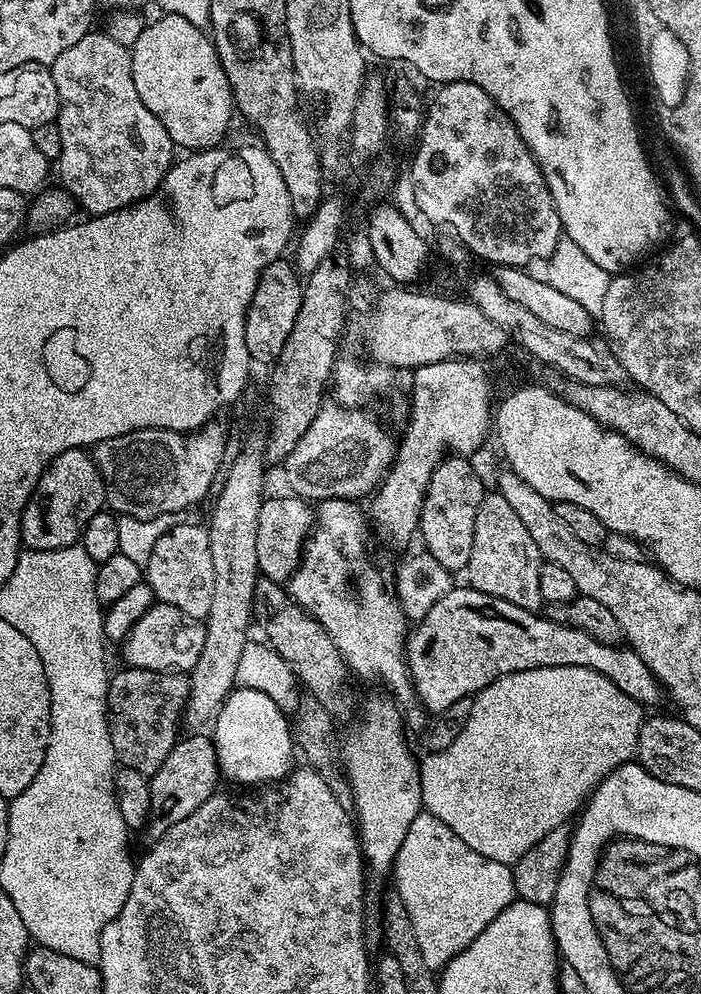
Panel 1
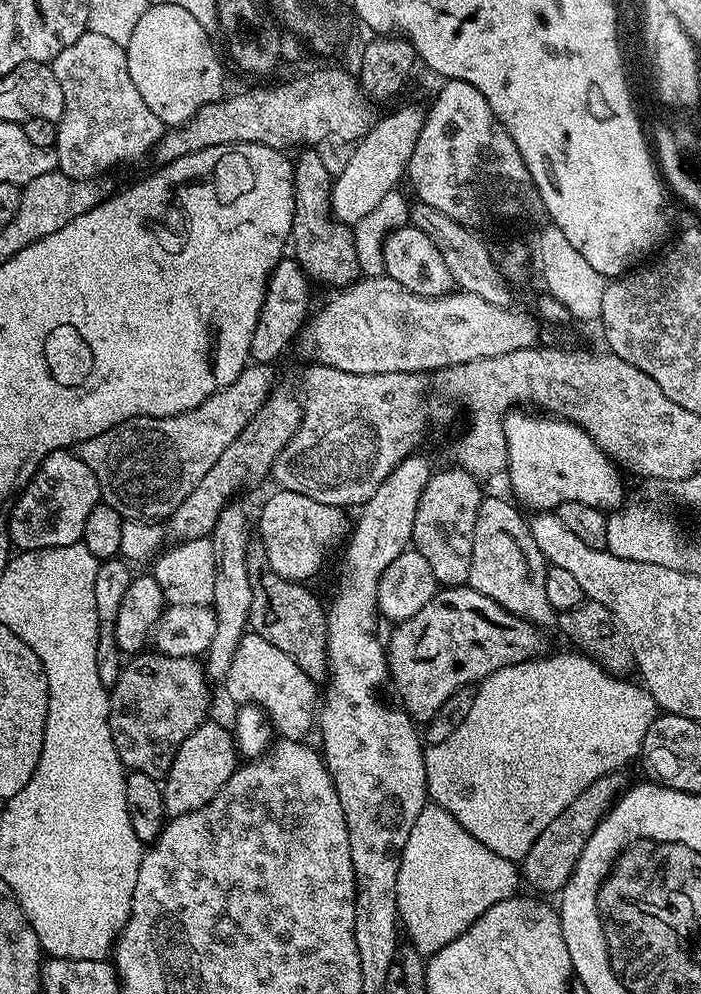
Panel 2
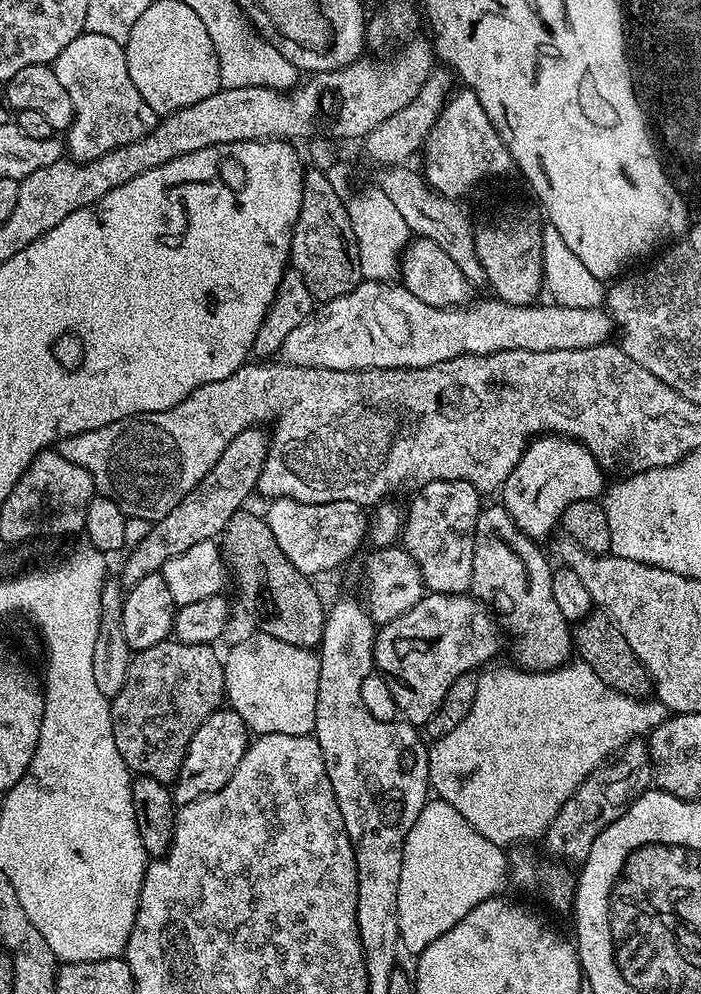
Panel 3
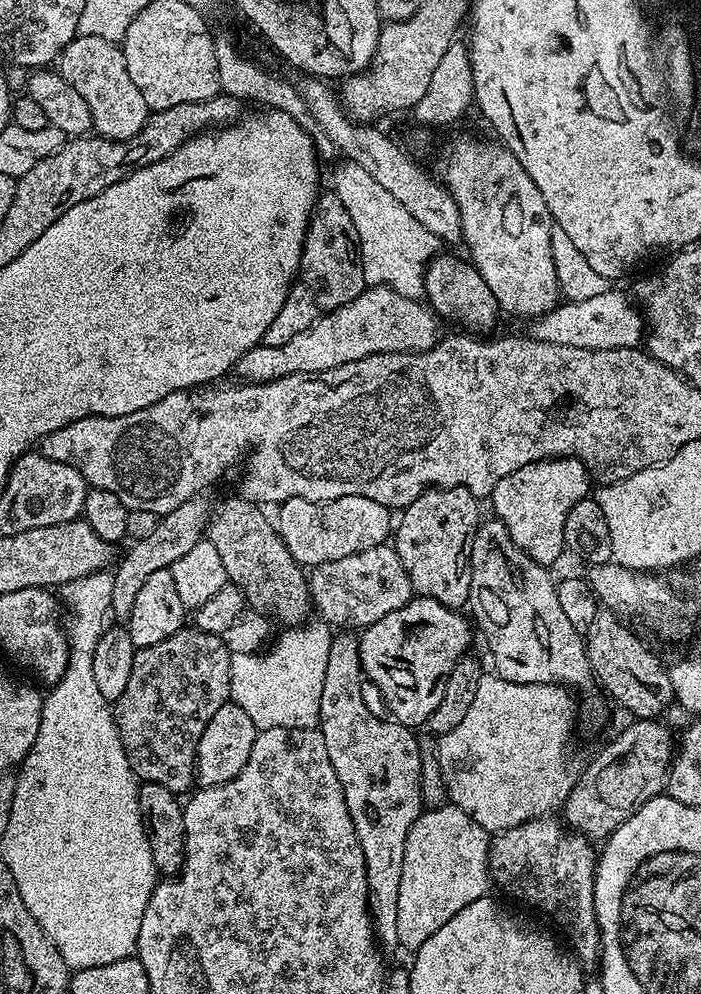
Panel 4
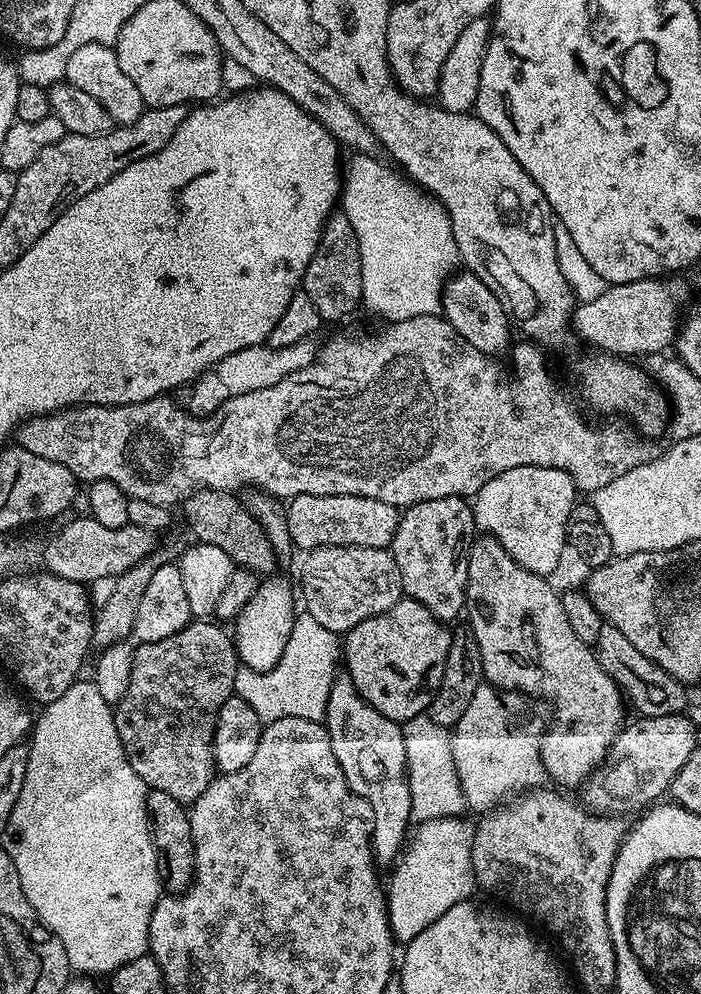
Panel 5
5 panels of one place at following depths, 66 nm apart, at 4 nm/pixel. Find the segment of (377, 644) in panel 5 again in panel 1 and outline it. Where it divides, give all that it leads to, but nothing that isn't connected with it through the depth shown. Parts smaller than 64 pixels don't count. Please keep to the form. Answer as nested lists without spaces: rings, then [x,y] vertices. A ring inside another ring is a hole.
[[[453,586],[451,590],[434,606],[430,606],[430,614],[426,614],[409,631],[406,641],[406,659],[408,674],[412,677],[412,691],[415,699],[432,714],[445,712],[454,702],[467,696],[473,697],[482,691],[490,682],[502,678],[511,672],[521,672],[531,668],[546,666],[586,666],[614,682],[624,694],[630,694],[642,706],[656,704],[662,700],[662,689],[656,676],[642,662],[640,655],[632,648],[620,644],[603,644],[590,634],[572,628],[569,624],[559,624],[548,619],[547,615],[537,614],[522,606],[514,606],[514,602],[506,602],[497,596],[486,594],[471,586]]]

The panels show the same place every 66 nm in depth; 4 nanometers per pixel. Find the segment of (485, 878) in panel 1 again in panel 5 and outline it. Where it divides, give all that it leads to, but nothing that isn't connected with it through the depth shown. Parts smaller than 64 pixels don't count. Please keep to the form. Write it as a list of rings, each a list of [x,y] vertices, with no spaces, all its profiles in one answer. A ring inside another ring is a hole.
[[[463,815],[447,816],[437,820],[425,820],[420,828],[411,833],[392,876],[392,886],[386,890],[388,921],[393,937],[406,946],[430,922],[438,922],[450,906],[469,899],[472,888],[477,887],[476,875],[472,869],[472,847],[476,824],[464,820]]]

